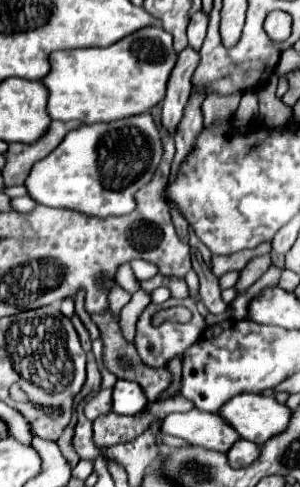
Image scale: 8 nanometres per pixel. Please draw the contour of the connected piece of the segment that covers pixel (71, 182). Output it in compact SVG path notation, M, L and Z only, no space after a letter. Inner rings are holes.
M134 115L134 119L120 119L118 123L80 125L78 129L72 129L66 139L34 167L34 171L30 171L26 189L34 201L48 207L68 207L102 219L110 215L128 215L136 209L134 193L152 179L160 165L162 151L162 135L152 115Z

